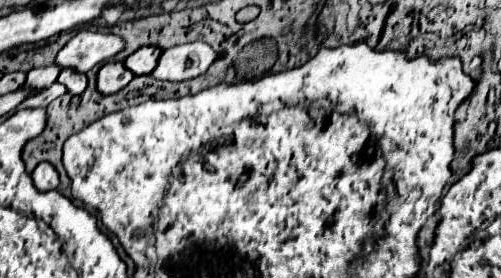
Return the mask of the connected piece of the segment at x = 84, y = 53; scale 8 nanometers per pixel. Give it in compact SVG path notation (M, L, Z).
M82 30L78 32L56 56L56 64L62 68L76 68L76 72L88 72L96 64L106 62L124 50L124 40L116 34L102 34Z

